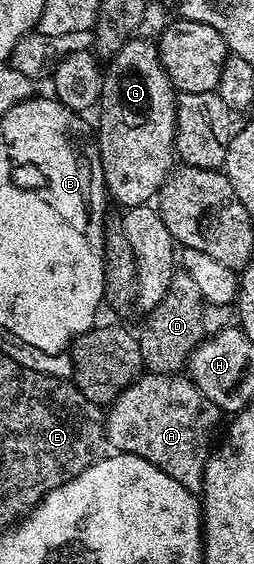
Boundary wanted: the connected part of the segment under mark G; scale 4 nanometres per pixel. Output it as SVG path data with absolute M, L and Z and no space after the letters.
M140 37L129 38L117 54L107 59L98 103L98 145L104 189L109 199L120 208L149 205L176 162L178 94L161 64L157 43Z

